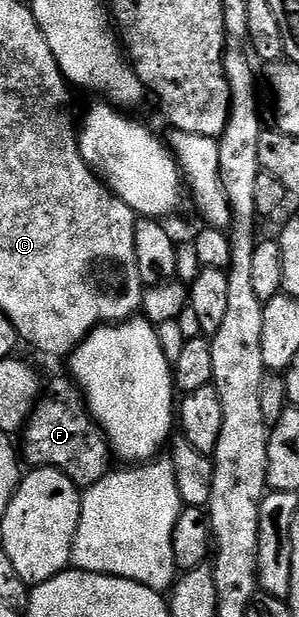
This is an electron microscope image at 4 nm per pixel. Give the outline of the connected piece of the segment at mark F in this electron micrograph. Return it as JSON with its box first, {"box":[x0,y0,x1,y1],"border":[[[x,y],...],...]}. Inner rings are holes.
{"box":[20,378,112,489],"border":[[[73,378],[54,379],[45,384],[42,396],[34,406],[34,412],[30,415],[24,430],[21,432],[22,447],[20,443],[20,455],[31,464],[31,468],[50,467],[54,471],[64,473],[80,489],[96,485],[111,470],[112,452],[110,442],[102,431],[101,426],[90,415],[86,398],[82,394],[81,387],[74,382]]]}

